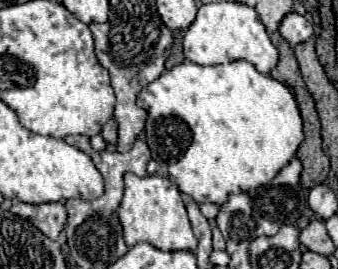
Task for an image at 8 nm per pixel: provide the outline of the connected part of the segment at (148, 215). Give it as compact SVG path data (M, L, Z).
M133 173L125 175L125 195L119 207L119 221L123 225L123 237L129 247L147 241L161 251L195 251L197 239L191 231L185 205L181 201L179 189L159 175L137 177Z

